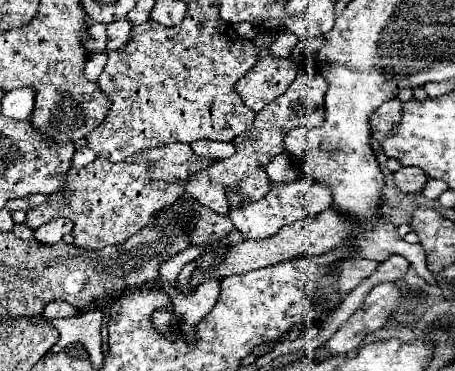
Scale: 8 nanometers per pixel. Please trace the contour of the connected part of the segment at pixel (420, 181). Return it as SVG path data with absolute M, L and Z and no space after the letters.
M400 168L394 172L394 182L402 192L422 192L428 180L420 168Z

